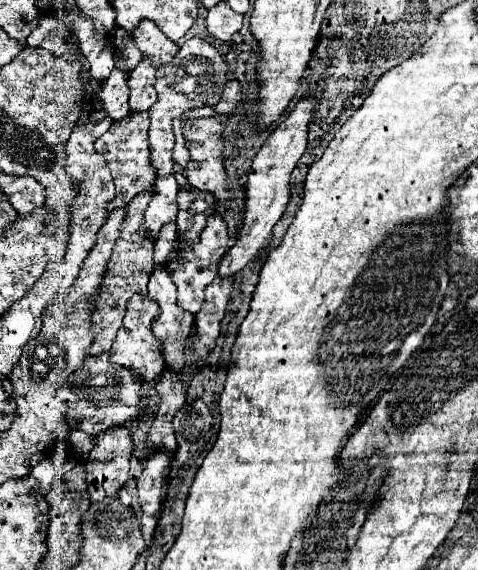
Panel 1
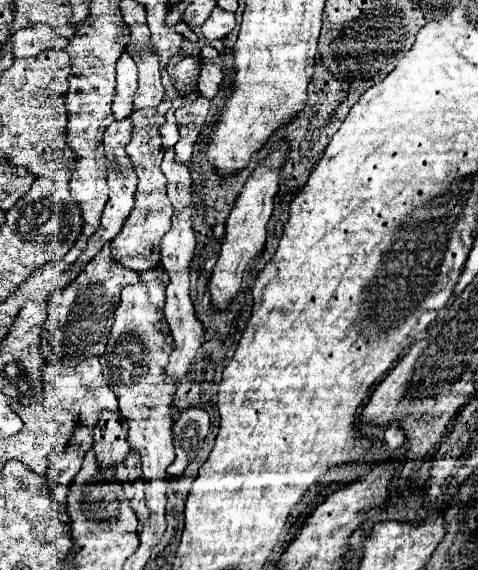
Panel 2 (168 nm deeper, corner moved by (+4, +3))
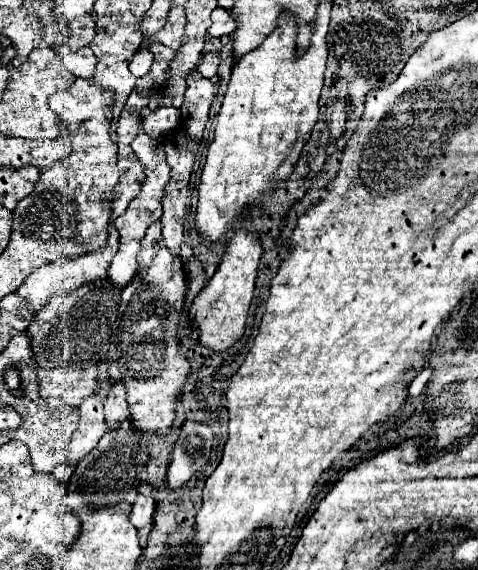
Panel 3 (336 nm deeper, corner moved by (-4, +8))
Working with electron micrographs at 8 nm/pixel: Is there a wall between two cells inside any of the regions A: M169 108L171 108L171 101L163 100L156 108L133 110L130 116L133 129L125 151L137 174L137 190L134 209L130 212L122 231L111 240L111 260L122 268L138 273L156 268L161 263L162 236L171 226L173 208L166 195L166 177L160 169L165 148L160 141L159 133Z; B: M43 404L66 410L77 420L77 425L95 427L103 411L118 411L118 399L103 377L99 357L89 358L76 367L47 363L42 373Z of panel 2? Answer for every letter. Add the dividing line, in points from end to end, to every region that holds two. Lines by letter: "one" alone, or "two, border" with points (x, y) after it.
A: one
B: one

